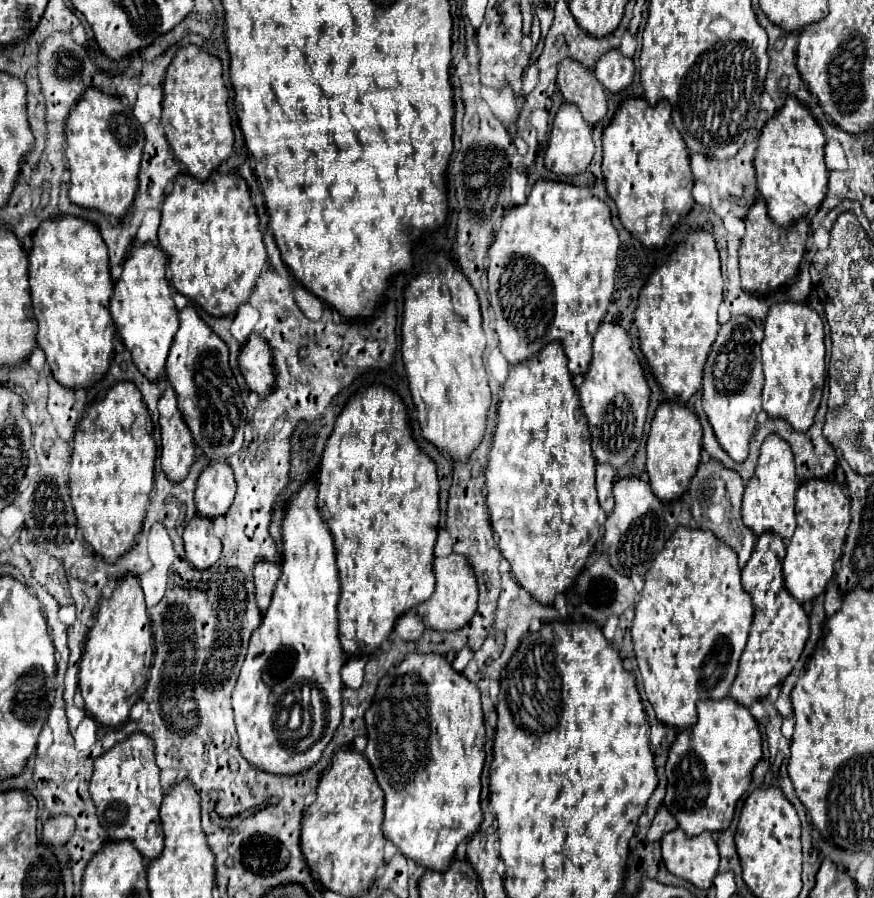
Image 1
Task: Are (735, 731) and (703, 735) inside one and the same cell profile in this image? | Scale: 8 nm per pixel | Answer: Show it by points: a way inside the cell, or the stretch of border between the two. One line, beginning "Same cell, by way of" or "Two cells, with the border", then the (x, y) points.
Same cell, by way of (722, 734)

